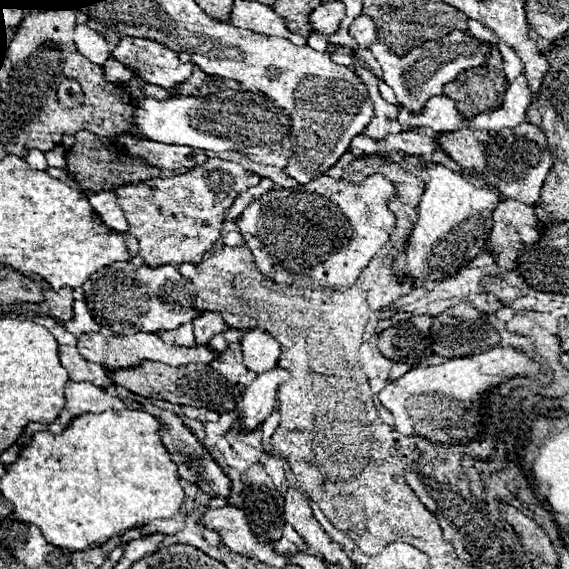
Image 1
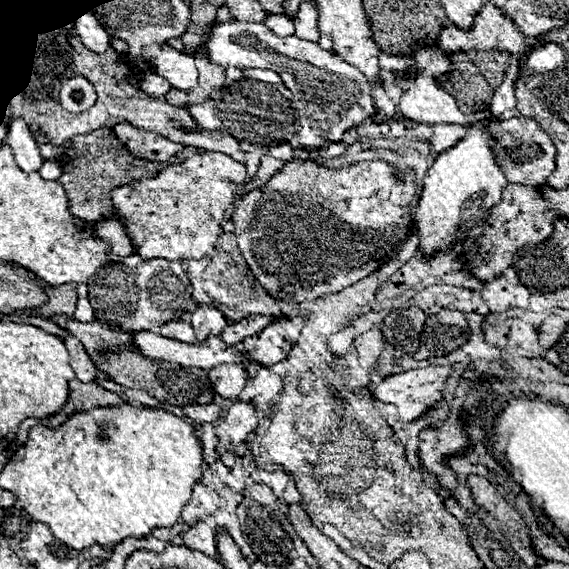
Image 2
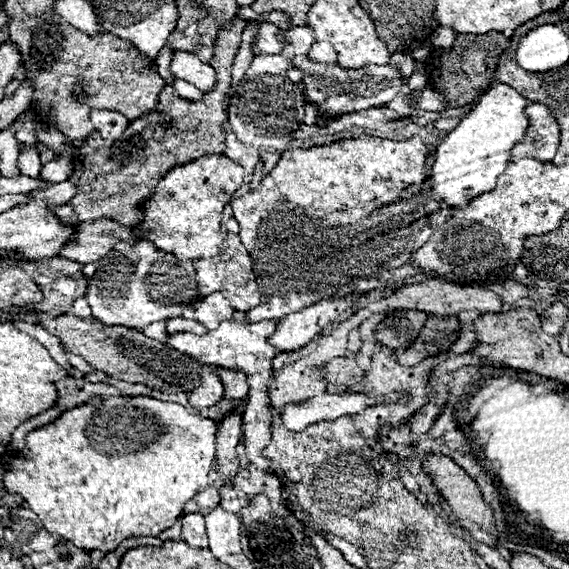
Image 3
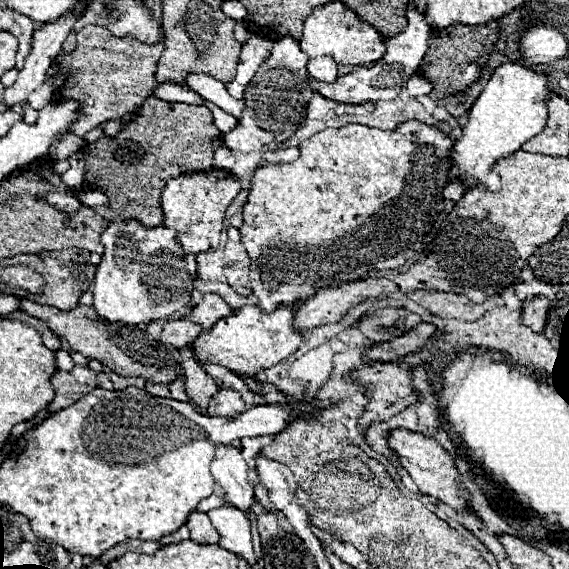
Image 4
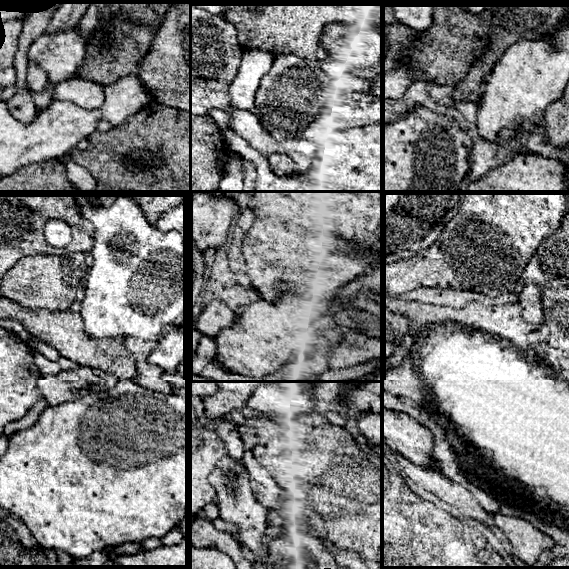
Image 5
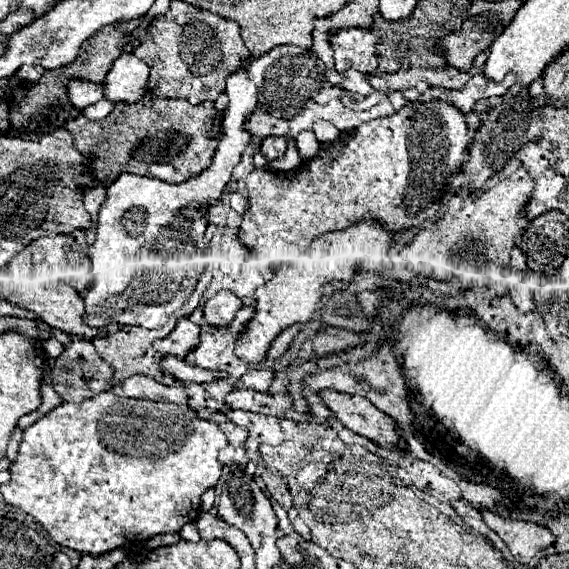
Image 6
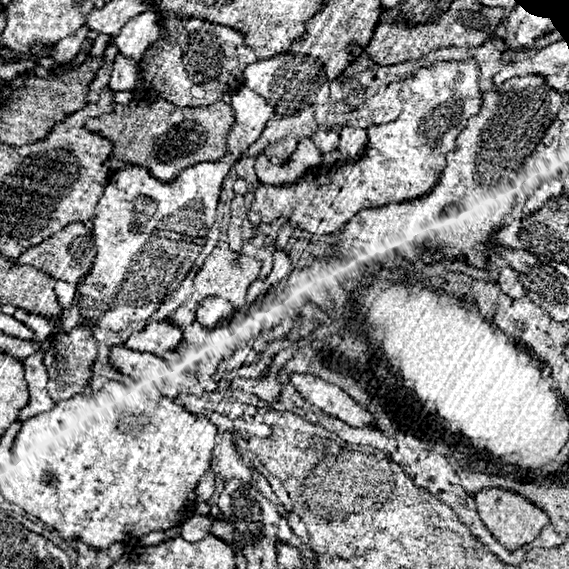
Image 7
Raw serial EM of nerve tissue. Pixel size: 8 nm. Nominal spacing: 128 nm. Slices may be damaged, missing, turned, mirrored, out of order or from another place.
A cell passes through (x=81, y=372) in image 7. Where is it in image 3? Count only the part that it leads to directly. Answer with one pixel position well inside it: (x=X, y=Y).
(x=73, y=391)

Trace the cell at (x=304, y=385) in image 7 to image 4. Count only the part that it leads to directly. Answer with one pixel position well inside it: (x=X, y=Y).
(x=432, y=468)

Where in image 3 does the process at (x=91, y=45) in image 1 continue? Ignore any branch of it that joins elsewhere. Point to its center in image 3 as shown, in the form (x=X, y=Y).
(x=77, y=11)

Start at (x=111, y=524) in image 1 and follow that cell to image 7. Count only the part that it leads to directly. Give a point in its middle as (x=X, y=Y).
(x=107, y=466)

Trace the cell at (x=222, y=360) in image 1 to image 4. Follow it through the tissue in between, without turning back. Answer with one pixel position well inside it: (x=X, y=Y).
(x=229, y=403)

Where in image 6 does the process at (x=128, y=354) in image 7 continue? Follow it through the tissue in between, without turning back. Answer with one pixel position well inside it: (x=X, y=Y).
(x=178, y=367)

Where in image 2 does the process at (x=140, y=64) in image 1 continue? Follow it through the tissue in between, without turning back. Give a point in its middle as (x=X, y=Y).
(x=180, y=69)

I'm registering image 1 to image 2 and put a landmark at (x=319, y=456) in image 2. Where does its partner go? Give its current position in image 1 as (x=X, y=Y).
(x=316, y=455)

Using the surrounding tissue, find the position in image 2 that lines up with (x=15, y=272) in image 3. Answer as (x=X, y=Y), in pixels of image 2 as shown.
(x=18, y=271)

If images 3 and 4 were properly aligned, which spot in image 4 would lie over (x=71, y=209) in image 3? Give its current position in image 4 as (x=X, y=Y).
(x=73, y=204)

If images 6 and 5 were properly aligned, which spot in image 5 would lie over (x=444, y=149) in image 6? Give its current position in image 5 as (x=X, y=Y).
(x=456, y=150)

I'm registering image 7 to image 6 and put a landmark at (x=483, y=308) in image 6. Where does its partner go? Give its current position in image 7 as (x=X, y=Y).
(x=482, y=305)

